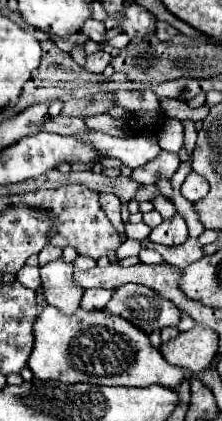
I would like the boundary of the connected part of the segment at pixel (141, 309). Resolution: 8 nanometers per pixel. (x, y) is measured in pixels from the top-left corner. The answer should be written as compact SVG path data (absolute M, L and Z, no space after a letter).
M121 284L115 288L105 312L109 316L125 318L145 334L177 326L181 320L181 312L171 300L141 284Z

